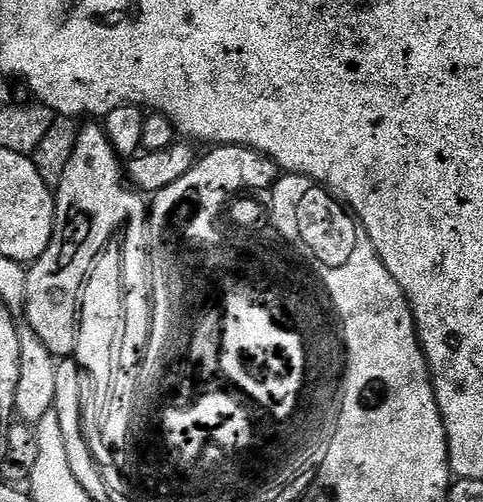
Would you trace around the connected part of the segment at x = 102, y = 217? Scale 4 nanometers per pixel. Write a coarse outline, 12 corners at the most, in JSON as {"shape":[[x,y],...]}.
{"shape":[[98,122],[54,188],[49,249],[24,313],[75,354],[91,267],[145,199]]}

